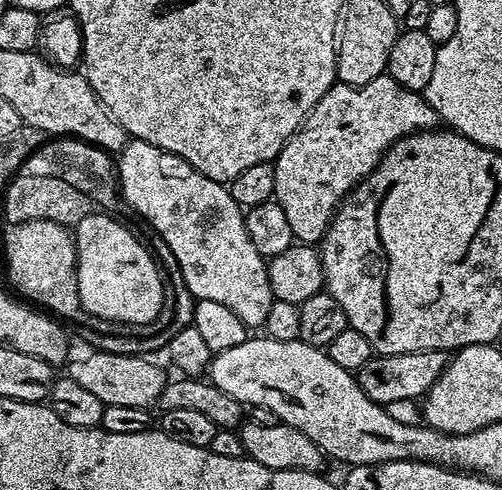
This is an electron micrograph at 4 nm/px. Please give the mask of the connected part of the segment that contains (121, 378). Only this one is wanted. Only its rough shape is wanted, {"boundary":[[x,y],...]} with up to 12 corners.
{"boundary":[[87,351],[66,366],[103,406],[150,410],[169,380],[150,356]]}

